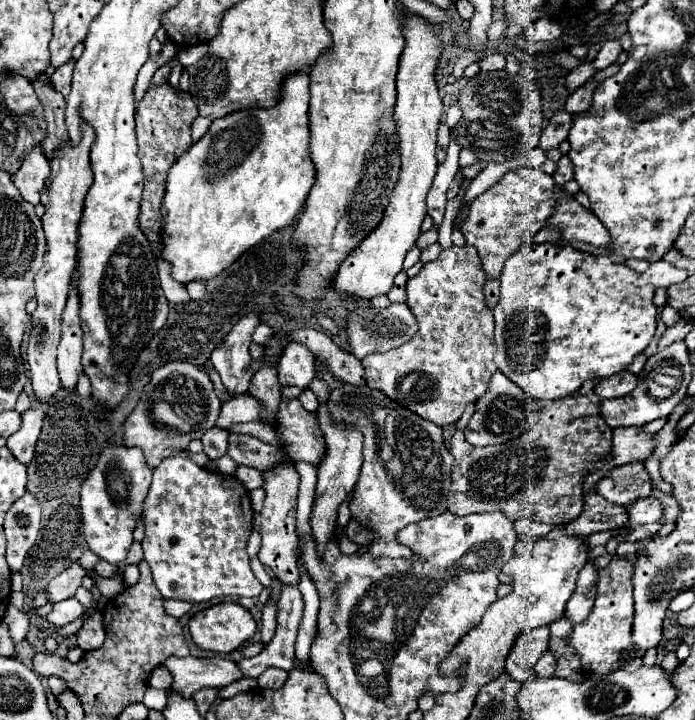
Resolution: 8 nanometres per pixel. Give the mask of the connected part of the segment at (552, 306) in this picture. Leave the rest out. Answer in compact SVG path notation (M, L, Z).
M544 242L544 244L524 244L520 246L508 260L506 266L502 270L500 276L500 300L494 306L494 320L496 320L496 332L494 332L494 346L496 346L496 356L494 362L500 368L500 372L504 376L508 376L512 382L516 382L528 396L536 398L536 400L556 400L556 398L564 398L572 392L576 392L586 380L596 380L596 378L608 378L620 370L626 370L634 356L644 352L644 348L650 344L650 340L654 338L656 332L656 306L652 302L654 296L654 288L652 286L640 286L638 284L640 274L630 270L626 264L622 262L614 262L608 256L594 256L588 252L580 252L580 250L560 250L556 248L552 242Z

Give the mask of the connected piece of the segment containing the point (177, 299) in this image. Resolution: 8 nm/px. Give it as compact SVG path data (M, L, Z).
M158 256L156 262L158 262L158 270L160 270L160 284L162 284L162 290L164 290L166 298L168 298L168 302L174 302L174 304L188 302L190 296L188 296L186 288L170 276L170 272L172 272L172 264L166 262L162 256Z

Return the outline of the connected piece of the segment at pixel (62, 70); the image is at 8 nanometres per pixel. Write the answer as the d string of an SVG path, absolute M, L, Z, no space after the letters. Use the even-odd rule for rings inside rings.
M71 58L68 60L68 64L62 64L62 66L56 68L54 74L52 74L52 86L54 86L60 94L64 94L64 96L68 96L71 92L72 68L74 68L74 65L75 60Z

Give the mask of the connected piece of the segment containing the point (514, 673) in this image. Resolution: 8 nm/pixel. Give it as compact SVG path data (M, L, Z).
M540 626L528 634L518 634L506 660L508 674L522 684L536 678L534 666L542 656L542 652L548 650L548 640L550 640L548 626Z

